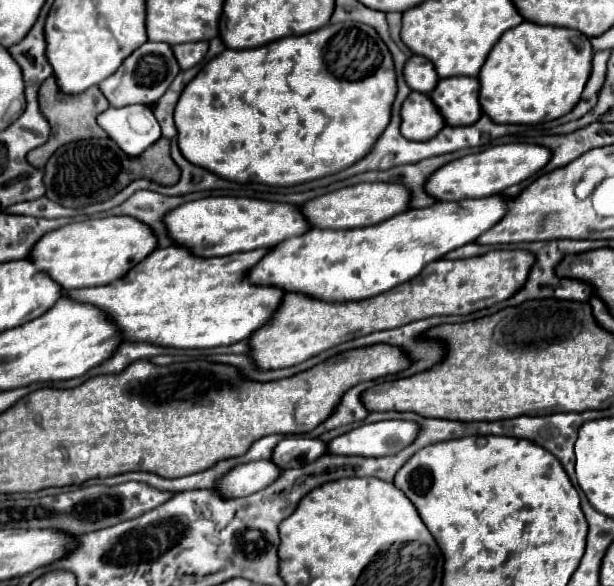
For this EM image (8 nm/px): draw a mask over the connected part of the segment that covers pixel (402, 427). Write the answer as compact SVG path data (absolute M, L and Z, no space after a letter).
M379 421L351 429L327 443L331 455L395 455L415 439L411 421Z

